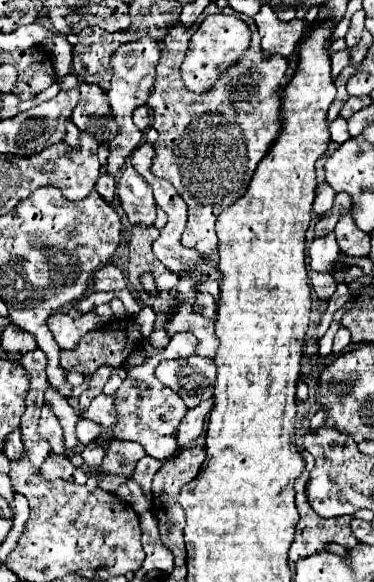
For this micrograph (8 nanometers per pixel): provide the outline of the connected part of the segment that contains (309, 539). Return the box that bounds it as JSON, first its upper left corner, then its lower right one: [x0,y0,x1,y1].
[289,451,333,561]

